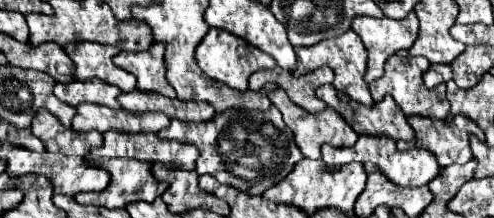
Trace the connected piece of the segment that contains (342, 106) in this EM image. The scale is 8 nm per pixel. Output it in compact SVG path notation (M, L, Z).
M333 86L317 88L317 96L327 106L337 110L357 134L389 136L393 140L407 140L407 142L415 138L413 128L407 124L405 114L391 96L385 96L381 102L373 104L371 108L353 102L347 94L341 94Z

